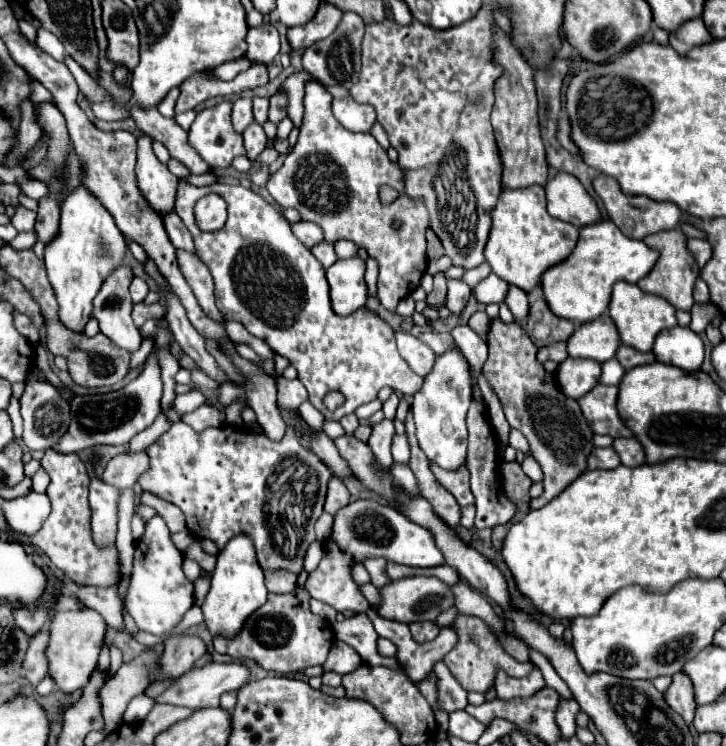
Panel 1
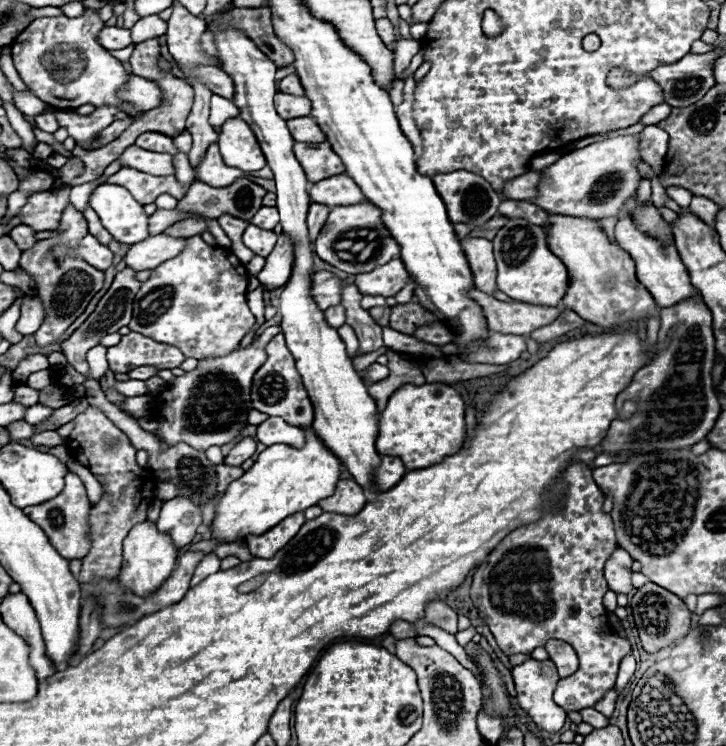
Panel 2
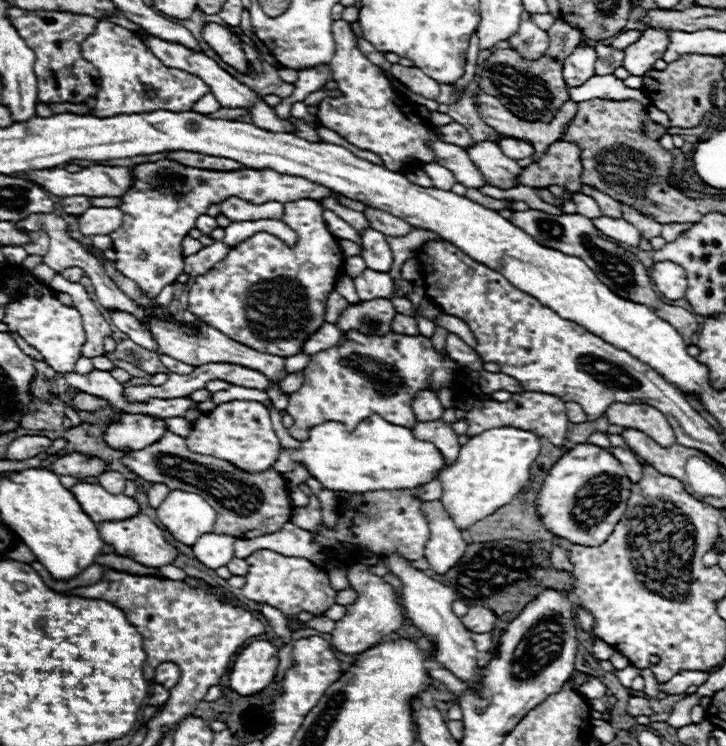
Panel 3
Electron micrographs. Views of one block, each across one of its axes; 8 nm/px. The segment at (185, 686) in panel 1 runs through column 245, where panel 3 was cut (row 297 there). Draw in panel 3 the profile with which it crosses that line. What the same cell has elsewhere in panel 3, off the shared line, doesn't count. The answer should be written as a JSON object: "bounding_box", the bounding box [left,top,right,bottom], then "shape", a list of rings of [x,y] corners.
{"bounding_box":[652,262,688,300],"shape":[[[658,262],[652,266],[652,282],[656,284],[658,292],[662,292],[668,300],[680,300],[686,296],[688,278],[686,270],[674,262]]]}

